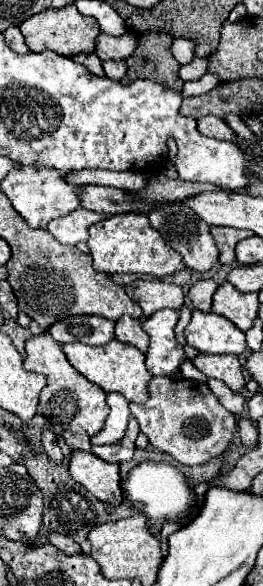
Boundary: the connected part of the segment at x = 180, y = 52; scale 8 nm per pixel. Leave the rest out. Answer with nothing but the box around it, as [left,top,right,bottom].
[172,38,194,64]

